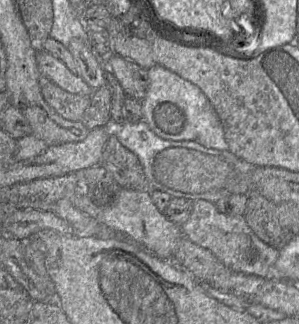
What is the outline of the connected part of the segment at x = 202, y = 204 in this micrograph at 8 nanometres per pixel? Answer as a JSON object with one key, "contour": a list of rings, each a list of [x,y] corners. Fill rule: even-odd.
{"contour":[[[196,200],[191,216],[180,227],[186,238],[209,250],[230,271],[276,278],[274,264],[279,250],[259,239],[248,226],[244,215],[229,216],[221,213],[210,201]]]}

